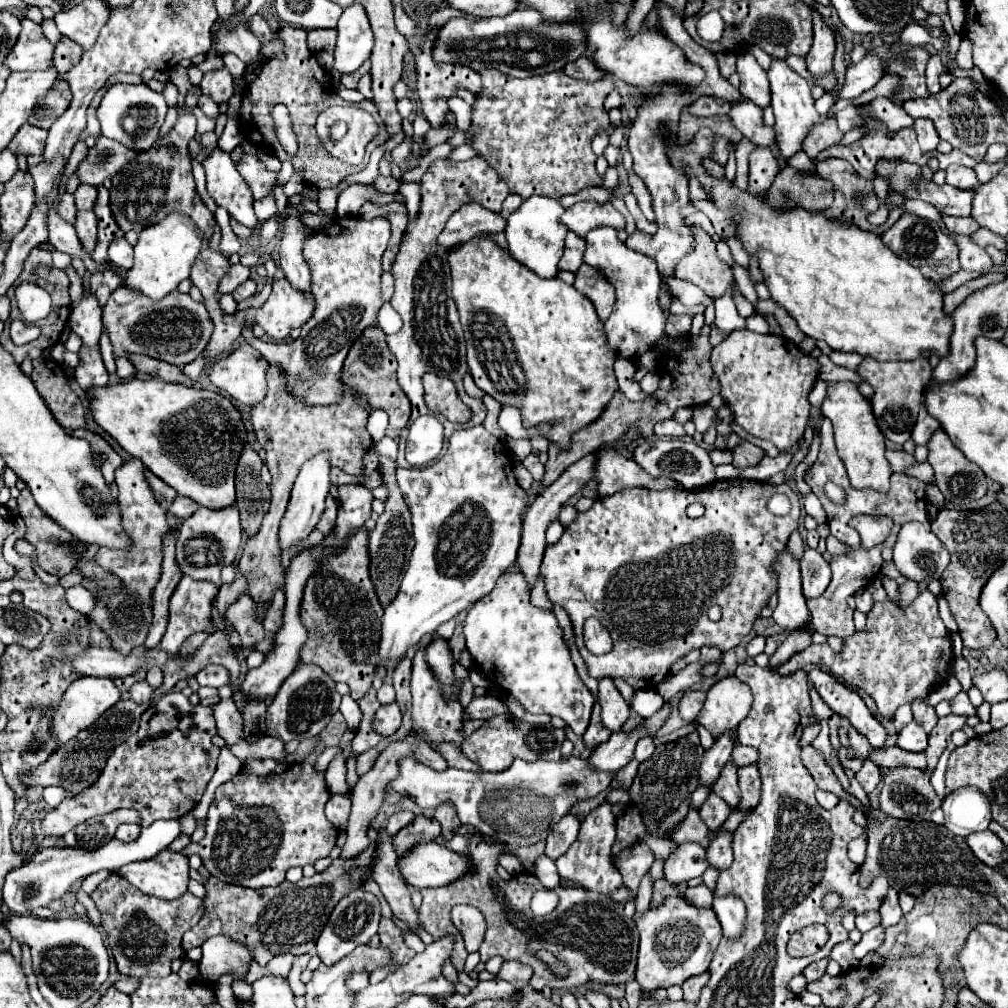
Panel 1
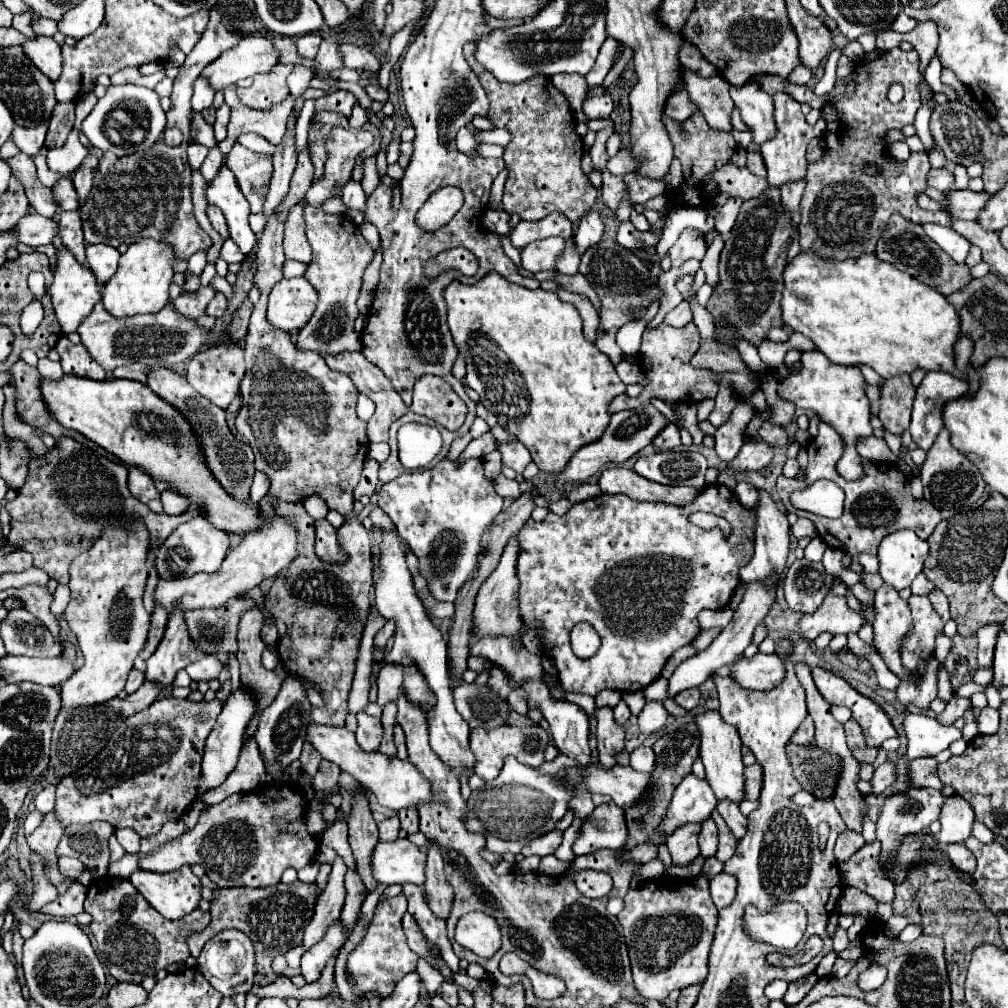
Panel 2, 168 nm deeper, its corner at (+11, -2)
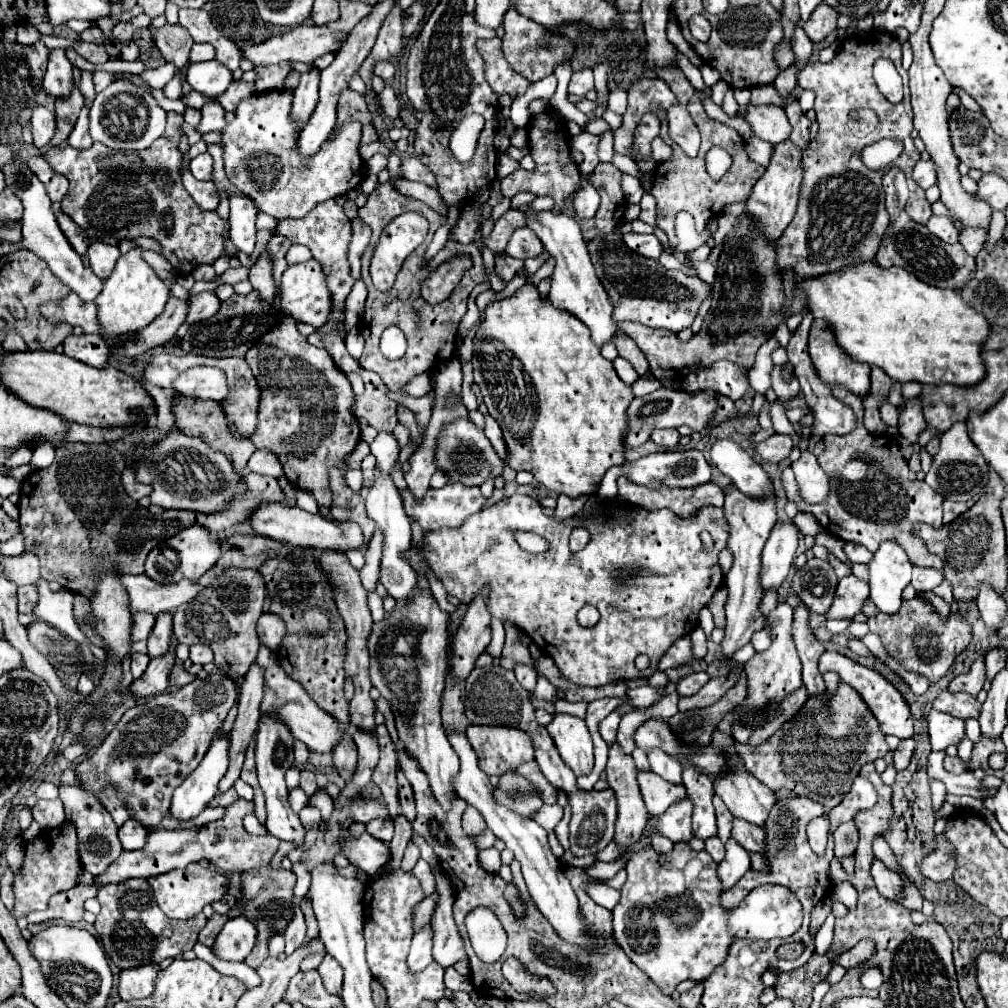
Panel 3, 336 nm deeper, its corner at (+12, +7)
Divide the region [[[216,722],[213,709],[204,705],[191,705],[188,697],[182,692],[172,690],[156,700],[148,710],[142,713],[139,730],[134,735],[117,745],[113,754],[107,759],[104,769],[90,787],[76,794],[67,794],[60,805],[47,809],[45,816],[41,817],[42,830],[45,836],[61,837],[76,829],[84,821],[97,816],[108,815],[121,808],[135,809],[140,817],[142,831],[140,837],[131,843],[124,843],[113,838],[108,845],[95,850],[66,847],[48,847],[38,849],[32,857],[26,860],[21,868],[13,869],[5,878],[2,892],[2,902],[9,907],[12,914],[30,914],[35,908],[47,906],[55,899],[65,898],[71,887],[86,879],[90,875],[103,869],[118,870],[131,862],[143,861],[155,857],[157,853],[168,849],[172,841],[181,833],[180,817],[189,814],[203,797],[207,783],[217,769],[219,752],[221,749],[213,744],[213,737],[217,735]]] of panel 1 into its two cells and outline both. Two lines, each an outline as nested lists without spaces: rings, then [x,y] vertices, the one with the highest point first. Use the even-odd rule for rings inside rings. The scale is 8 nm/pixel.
[[[177,690],[167,692],[142,713],[137,733],[117,745],[113,754],[107,759],[101,774],[90,787],[76,794],[67,794],[60,805],[47,809],[46,815],[41,817],[45,836],[61,837],[67,831],[84,824],[84,821],[108,815],[121,808],[135,809],[142,827],[149,827],[157,820],[173,820],[189,814],[203,797],[207,783],[217,769],[217,757],[221,749],[211,741],[218,731],[215,724],[211,707],[201,704],[195,707],[182,692]]]
[[[180,818],[173,820],[157,820],[149,827],[142,827],[140,837],[131,843],[124,843],[113,838],[108,845],[95,850],[66,847],[48,847],[38,849],[32,857],[26,860],[21,868],[13,869],[5,878],[2,892],[2,902],[9,907],[12,914],[30,914],[35,908],[47,906],[55,899],[65,898],[71,887],[90,875],[103,869],[118,870],[131,862],[143,861],[155,857],[157,853],[168,849],[176,839],[180,830]]]

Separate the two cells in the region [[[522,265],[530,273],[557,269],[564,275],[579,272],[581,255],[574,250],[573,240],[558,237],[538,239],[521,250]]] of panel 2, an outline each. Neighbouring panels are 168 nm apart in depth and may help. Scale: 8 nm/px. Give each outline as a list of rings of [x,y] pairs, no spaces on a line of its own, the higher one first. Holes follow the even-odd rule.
[[[558,237],[538,239],[526,245],[521,250],[522,265],[530,273],[539,271],[552,271],[556,269],[555,263],[563,254],[566,247],[566,240]]]
[[[566,240],[566,247],[563,250],[563,254],[557,259],[555,267],[564,275],[576,275],[579,272],[580,260],[581,255],[574,250],[573,240]]]

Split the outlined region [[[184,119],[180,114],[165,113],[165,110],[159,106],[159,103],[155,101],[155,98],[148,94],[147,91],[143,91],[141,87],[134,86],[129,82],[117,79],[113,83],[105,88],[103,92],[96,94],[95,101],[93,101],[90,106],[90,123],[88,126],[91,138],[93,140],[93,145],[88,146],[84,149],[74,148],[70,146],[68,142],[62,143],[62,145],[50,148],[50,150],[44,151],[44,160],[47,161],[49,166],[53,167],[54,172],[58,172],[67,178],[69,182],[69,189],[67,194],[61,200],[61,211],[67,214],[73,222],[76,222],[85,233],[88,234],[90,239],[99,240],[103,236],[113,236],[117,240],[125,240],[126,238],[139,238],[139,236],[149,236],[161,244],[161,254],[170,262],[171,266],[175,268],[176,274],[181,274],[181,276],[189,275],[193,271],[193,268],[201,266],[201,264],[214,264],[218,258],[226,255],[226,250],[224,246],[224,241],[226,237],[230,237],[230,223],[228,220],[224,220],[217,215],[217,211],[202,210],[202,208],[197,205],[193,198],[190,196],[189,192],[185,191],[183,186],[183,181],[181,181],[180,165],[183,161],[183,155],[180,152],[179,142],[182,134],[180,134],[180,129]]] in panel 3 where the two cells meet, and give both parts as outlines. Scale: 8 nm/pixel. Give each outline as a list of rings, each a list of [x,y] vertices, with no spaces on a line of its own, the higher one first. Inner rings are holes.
[[[117,79],[96,94],[90,106],[90,123],[88,126],[94,142],[104,144],[115,151],[141,151],[151,146],[166,130],[165,110],[159,106],[155,98],[143,91],[141,87]]]
[[[167,113],[166,130],[151,146],[141,151],[115,151],[104,144],[93,141],[92,146],[84,149],[74,148],[68,142],[44,151],[44,160],[67,178],[69,189],[61,200],[61,211],[76,222],[90,239],[99,240],[103,236],[113,236],[117,240],[149,236],[161,244],[161,254],[175,268],[176,274],[189,275],[193,268],[201,264],[214,264],[218,258],[226,255],[224,241],[230,237],[230,223],[217,215],[217,211],[202,210],[189,192],[185,191],[181,181],[180,165],[183,155],[179,142],[180,129],[184,119],[180,114]]]

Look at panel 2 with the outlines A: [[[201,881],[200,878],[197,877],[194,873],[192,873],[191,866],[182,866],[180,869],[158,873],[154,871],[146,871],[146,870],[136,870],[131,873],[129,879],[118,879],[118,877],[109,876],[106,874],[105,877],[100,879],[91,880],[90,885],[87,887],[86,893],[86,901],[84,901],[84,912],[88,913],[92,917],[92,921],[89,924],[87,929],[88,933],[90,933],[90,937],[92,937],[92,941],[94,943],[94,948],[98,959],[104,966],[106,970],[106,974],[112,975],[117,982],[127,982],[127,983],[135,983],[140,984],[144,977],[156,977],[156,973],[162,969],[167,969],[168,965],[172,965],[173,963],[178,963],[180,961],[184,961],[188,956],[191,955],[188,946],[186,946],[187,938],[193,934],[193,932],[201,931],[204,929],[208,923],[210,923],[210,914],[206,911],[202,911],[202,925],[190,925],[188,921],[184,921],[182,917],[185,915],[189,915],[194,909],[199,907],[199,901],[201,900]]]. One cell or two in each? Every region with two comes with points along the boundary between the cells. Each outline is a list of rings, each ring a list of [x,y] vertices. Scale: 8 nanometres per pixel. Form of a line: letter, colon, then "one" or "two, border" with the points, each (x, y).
A: two, border (129, 879), (129, 882), (139, 893), (161, 914), (171, 919), (181, 918)

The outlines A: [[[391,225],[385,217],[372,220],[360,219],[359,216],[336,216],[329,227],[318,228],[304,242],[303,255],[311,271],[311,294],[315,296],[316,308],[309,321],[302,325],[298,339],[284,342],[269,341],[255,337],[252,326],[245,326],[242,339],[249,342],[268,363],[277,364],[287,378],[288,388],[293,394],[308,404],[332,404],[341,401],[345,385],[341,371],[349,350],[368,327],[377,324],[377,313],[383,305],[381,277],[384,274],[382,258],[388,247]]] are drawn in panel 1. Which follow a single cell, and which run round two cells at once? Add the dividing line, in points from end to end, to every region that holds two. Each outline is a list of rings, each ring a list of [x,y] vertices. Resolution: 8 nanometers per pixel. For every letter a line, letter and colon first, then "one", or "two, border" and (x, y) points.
A: one

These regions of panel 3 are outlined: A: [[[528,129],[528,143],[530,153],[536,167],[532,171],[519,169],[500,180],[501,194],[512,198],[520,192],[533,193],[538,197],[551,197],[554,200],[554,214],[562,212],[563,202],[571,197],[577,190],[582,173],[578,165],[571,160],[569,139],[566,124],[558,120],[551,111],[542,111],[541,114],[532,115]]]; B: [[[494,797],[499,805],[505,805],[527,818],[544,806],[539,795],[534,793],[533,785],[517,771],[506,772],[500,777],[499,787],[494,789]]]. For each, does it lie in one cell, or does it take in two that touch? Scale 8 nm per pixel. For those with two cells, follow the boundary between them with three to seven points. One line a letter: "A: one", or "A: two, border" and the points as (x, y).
A: one
B: one

